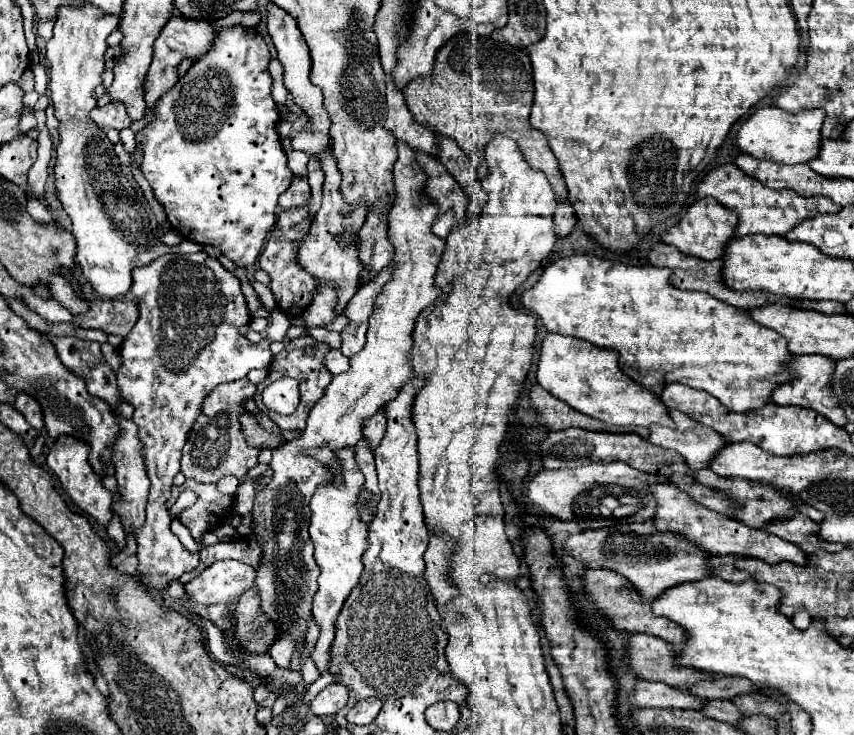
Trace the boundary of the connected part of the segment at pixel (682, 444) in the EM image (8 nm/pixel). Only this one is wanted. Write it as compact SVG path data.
M671 409L669 415L677 427L671 429L661 425L651 425L649 441L683 455L689 469L693 471L705 469L707 463L713 459L715 451L719 451L719 447L723 447L725 441L719 439L719 435L711 431L711 427L703 427L701 423L695 423L681 411Z

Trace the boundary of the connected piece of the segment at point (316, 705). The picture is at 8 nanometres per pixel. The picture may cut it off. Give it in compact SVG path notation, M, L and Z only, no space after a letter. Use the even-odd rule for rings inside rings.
M331 683L311 701L311 709L319 717L335 715L337 711L341 711L347 705L347 699L349 699L349 689L341 683Z

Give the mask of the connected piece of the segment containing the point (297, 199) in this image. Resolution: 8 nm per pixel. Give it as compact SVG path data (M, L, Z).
M295 177L291 187L279 197L279 205L283 209L291 209L291 207L299 207L299 205L305 205L307 199L311 197L311 187L307 183L307 177Z

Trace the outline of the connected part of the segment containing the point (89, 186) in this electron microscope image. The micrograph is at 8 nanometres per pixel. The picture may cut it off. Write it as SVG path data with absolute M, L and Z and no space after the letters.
M89 3L79 7L59 7L53 37L47 41L47 59L49 59L49 91L55 107L55 115L61 121L59 127L59 145L57 145L57 165L55 165L55 187L57 197L63 203L63 209L69 213L73 223L73 235L77 241L75 261L79 263L83 277L89 281L93 291L101 299L121 299L133 285L133 269L153 263L159 255L173 251L173 247L163 245L153 237L149 225L149 203L143 197L139 187L133 189L127 175L121 171L119 157L113 151L113 143L107 135L91 121L89 113L97 107L95 89L103 83L101 75L105 71L103 55L107 51L107 37L119 27L119 15L107 15Z

